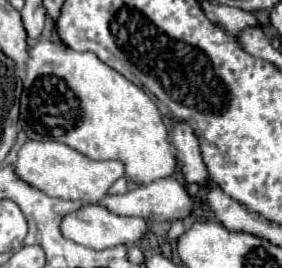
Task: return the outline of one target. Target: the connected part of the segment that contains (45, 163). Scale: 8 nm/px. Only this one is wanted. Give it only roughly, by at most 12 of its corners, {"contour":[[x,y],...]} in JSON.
{"contour":[[28,140],[16,172],[48,196],[94,204],[124,176],[60,142]]}

